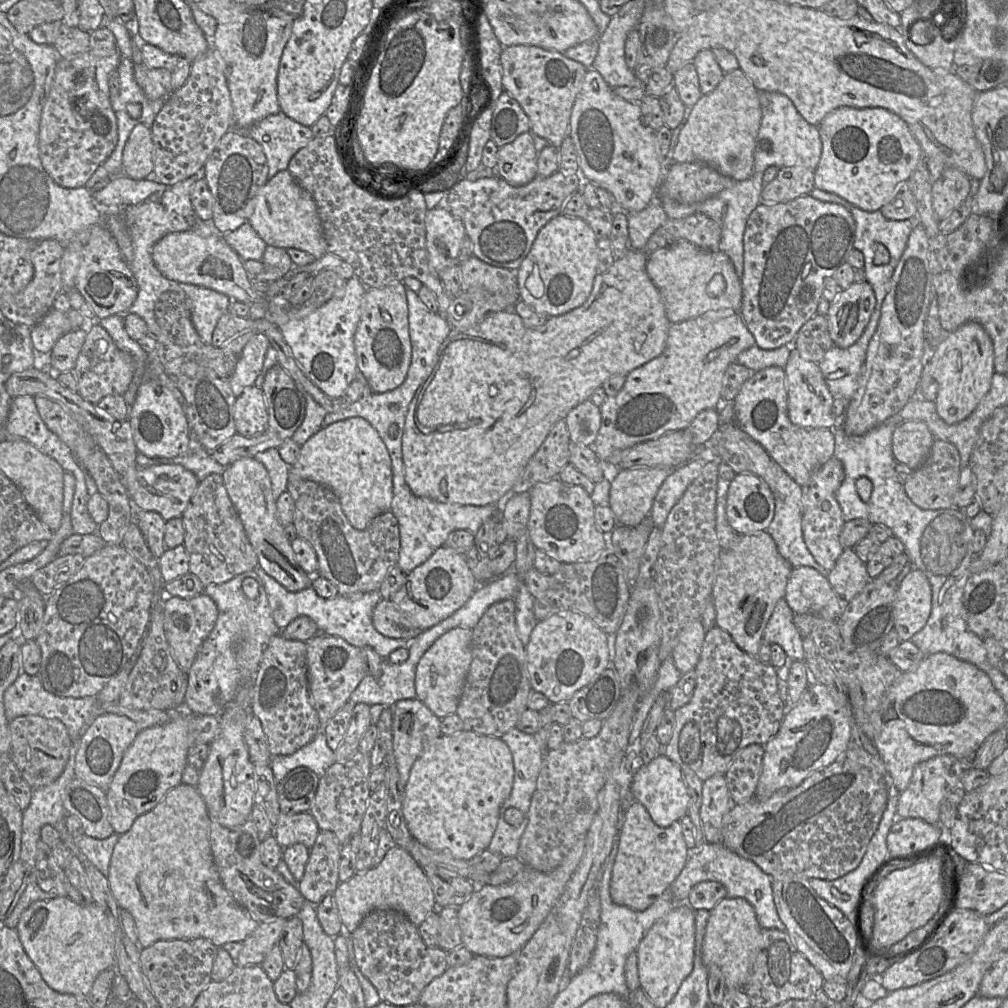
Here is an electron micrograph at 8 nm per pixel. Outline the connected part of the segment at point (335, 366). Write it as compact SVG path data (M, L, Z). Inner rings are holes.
M355 275L354 277L346 280L345 286L336 292L334 297L303 319L289 318L286 313L287 307L298 305L288 304L288 302L283 300L281 294L273 298L268 298L268 311L265 318L269 319L272 323L279 327L285 341L293 353L294 358L309 380L327 396L332 398L339 397L345 392L358 370L354 346L354 335L360 319L361 304L366 290L367 287Z

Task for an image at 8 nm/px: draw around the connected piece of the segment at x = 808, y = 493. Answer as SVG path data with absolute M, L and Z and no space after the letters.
M832 457L802 486L801 513L803 538L815 561L829 571L833 569L837 559L844 550L839 537L845 520L836 499L836 491L841 486L844 478L845 472L842 462Z

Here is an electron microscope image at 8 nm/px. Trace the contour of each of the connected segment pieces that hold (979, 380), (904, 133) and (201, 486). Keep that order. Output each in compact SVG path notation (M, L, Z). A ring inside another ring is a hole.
M967 322L946 334L929 353L929 367L938 384L934 400L938 415L949 425L959 423L970 415L991 387L995 373L993 342L981 324Z
M840 107L818 126L822 154L814 171L814 185L834 193L864 211L880 210L897 188L917 169L922 149L907 123L880 107Z
M210 474L199 482L181 519L185 529L183 546L189 556L189 572L200 579L204 588L227 582L259 567L257 553L228 496L222 475Z

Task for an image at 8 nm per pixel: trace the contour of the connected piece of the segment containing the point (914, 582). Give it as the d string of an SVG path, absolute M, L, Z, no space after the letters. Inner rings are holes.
M911 570L900 582L894 630L902 641L911 640L926 625L932 609L932 589L926 575Z

